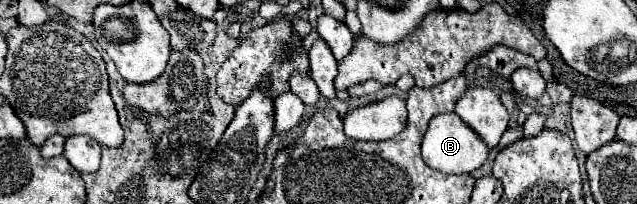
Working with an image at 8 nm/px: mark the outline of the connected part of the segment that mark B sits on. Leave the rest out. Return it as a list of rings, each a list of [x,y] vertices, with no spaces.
[[[443,113],[437,115],[429,121],[429,129],[423,137],[423,145],[421,145],[421,155],[423,161],[433,167],[435,171],[441,173],[471,173],[475,169],[479,169],[487,157],[489,157],[491,147],[485,145],[485,141],[481,141],[481,137],[477,137],[477,133],[473,133],[473,129],[469,129],[469,125],[465,125],[457,113]]]

